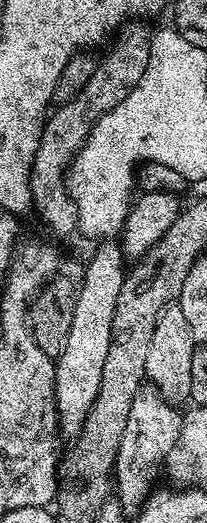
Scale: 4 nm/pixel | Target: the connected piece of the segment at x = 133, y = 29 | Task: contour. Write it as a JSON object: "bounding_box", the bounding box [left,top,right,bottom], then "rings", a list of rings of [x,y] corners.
{"bounding_box":[29,22,151,190],"rings":[[[143,22],[125,24],[115,38],[114,47],[104,56],[87,79],[84,88],[72,100],[51,112],[43,124],[40,148],[33,159],[29,187],[34,190],[58,190],[66,187],[66,173],[80,148],[86,143],[96,121],[111,112],[139,84],[148,69],[151,56],[151,31]]]}

